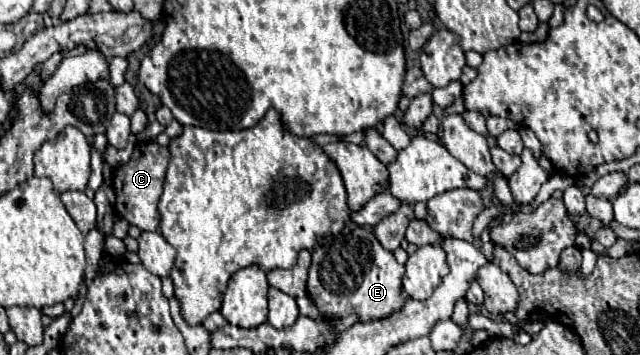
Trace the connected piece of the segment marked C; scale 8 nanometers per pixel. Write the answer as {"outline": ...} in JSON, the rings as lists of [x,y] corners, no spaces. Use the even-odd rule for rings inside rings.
{"outline":[[[156,141],[140,143],[134,147],[132,157],[128,163],[120,165],[114,171],[114,193],[116,193],[116,207],[124,207],[124,217],[130,225],[140,227],[142,231],[156,231],[160,225],[158,215],[158,199],[162,195],[162,185],[166,177],[166,167],[170,163],[168,147],[158,145]]]}

